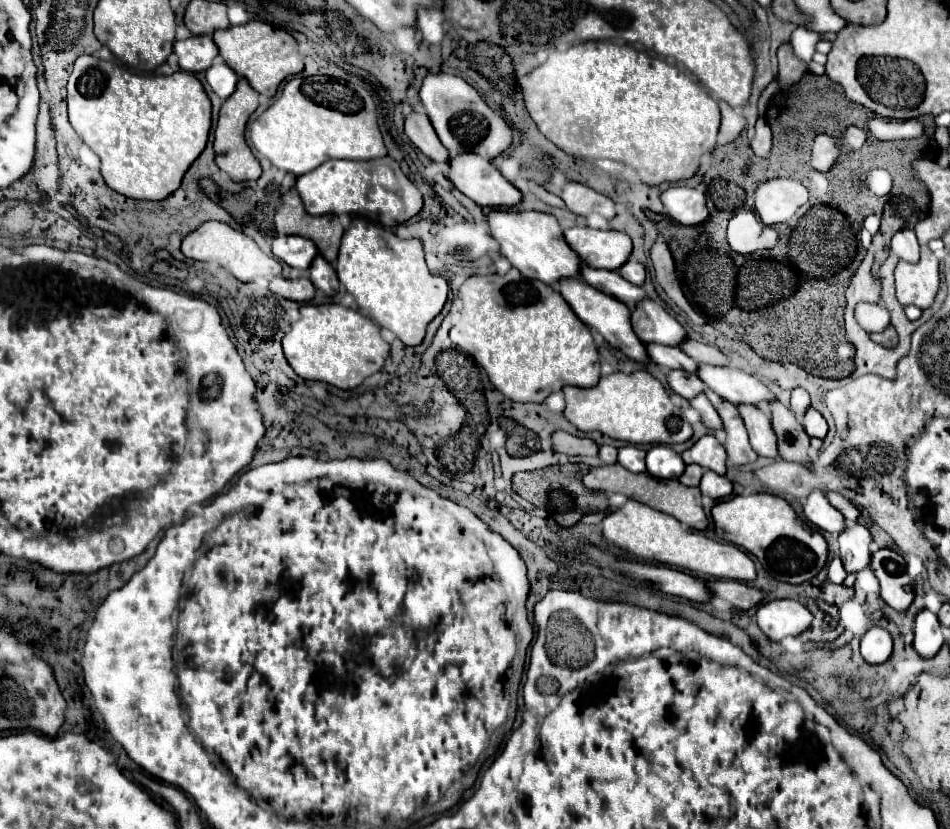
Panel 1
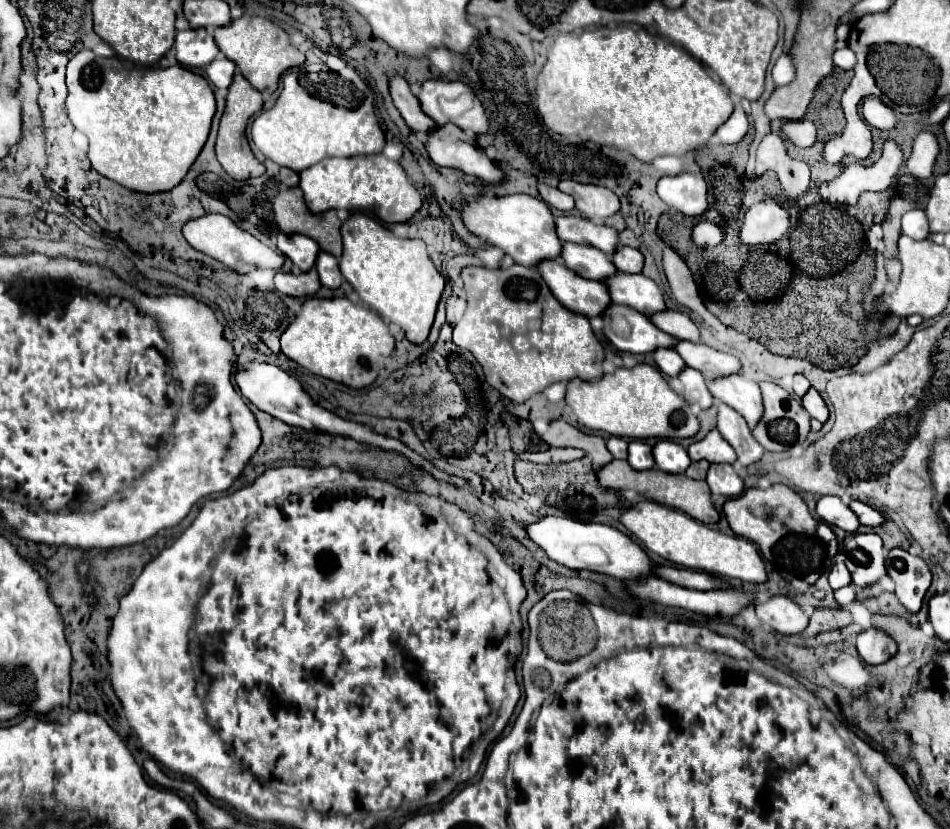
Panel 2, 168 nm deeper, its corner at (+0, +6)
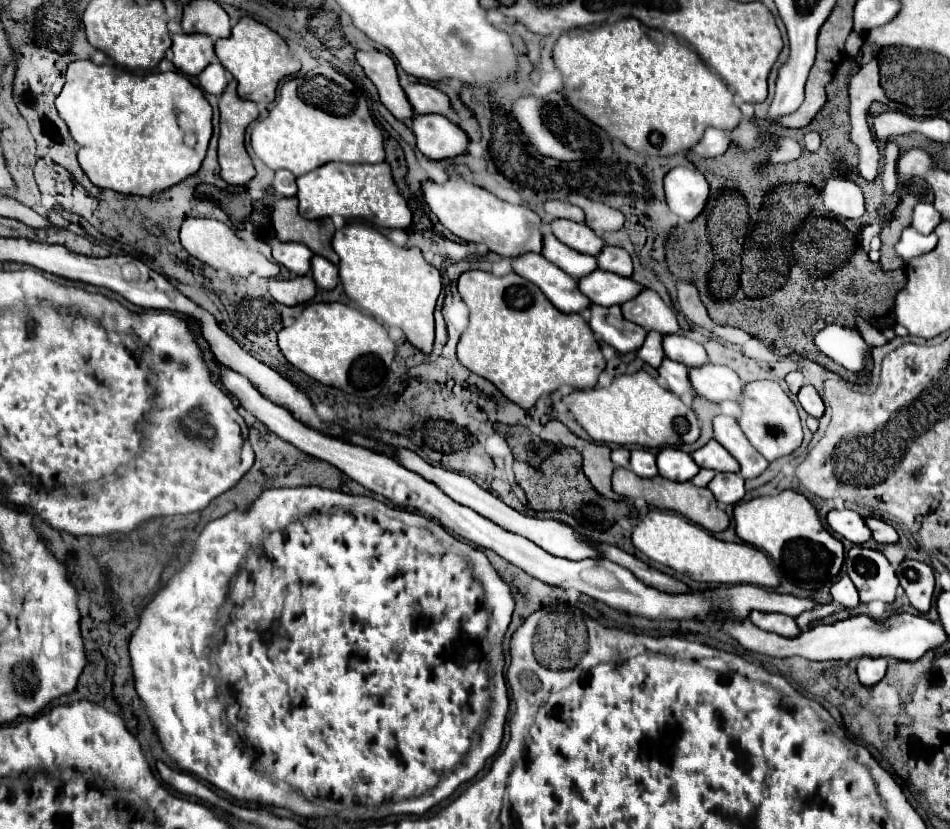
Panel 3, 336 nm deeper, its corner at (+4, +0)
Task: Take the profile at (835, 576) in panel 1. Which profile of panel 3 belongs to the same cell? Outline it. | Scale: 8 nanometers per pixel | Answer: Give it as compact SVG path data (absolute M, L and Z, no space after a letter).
M841 576L833 586L831 586L831 596L835 602L843 604L845 608L855 608L859 604L859 594L855 586L851 584L849 576Z

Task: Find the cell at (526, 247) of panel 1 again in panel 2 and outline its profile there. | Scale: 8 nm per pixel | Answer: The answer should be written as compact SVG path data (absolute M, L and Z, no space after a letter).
M513 194L513 196L477 196L473 202L463 202L455 206L465 228L485 238L489 244L499 246L505 254L509 254L517 264L535 266L547 258L559 258L561 240L555 232L555 220L547 204L539 198L527 194Z

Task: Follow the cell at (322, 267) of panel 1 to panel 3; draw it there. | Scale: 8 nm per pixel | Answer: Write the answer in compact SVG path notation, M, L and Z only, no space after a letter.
M313 256L313 260L311 260L311 276L317 282L317 286L325 288L325 290L333 290L337 286L337 280L339 280L337 266L331 264L329 260L325 260L323 256Z

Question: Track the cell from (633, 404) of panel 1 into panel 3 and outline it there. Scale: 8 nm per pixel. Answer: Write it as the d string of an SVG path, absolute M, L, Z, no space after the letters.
M645 370L617 376L607 388L575 390L563 398L563 404L595 442L663 448L691 444L699 438L695 412L687 408L673 392L661 388L657 380Z

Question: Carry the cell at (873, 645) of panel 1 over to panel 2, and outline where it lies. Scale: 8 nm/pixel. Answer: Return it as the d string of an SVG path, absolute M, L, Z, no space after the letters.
M869 628L857 636L857 652L863 662L877 666L887 662L897 652L897 644L883 630Z

